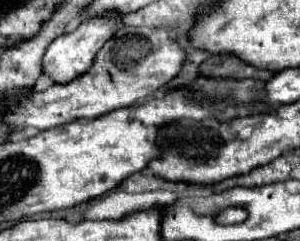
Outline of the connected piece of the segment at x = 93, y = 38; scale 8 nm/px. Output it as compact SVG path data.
M99 16L97 20L93 18L93 20L81 22L73 32L61 34L57 40L51 42L51 46L47 48L47 52L43 56L43 72L45 72L45 76L49 76L55 84L67 84L73 78L81 76L83 72L87 72L91 68L93 56L115 34L115 30L117 30L117 18Z

